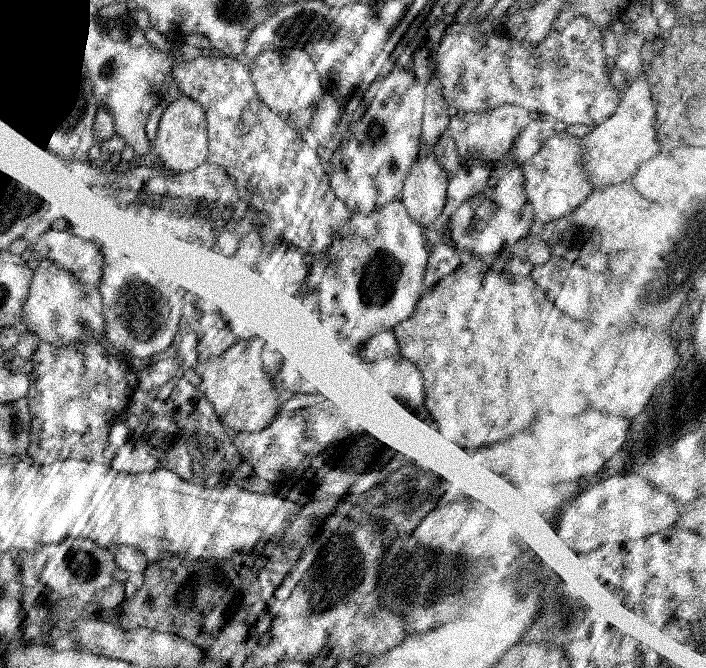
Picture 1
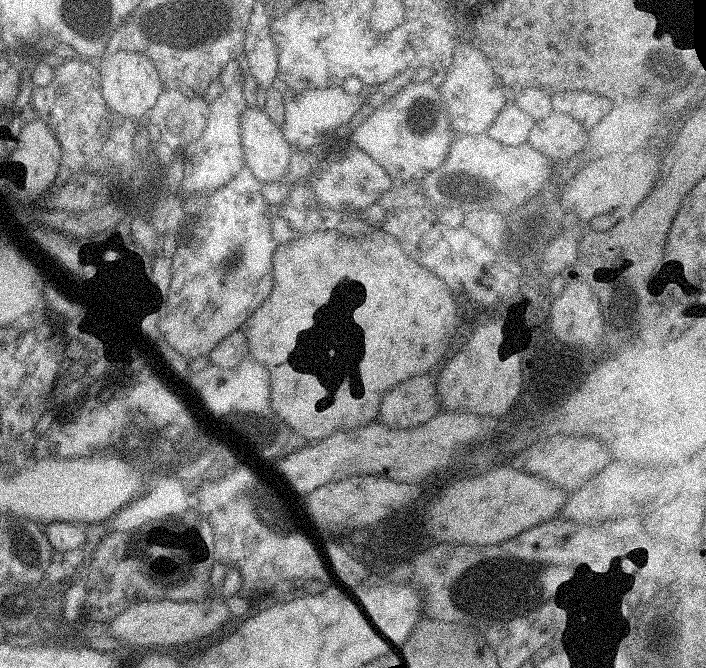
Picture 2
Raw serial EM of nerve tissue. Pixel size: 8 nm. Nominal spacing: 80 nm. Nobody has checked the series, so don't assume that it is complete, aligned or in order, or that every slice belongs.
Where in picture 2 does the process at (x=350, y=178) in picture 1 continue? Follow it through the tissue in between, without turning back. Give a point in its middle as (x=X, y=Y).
(x=216, y=159)

